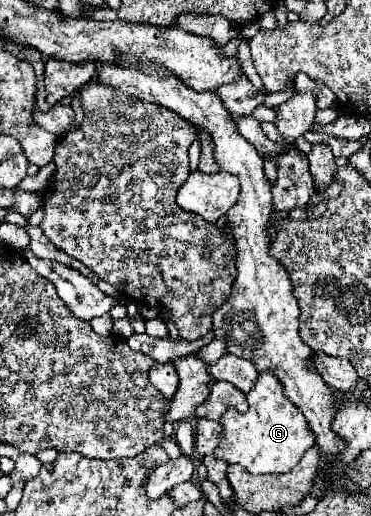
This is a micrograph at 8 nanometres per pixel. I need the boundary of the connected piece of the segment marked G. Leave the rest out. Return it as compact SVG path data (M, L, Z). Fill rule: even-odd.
M260 373L256 385L246 393L248 411L238 413L228 409L220 423L224 427L220 445L216 447L216 459L226 463L238 463L252 475L264 473L288 473L300 457L314 447L314 433L310 431L302 411L284 395L284 389L272 373Z

